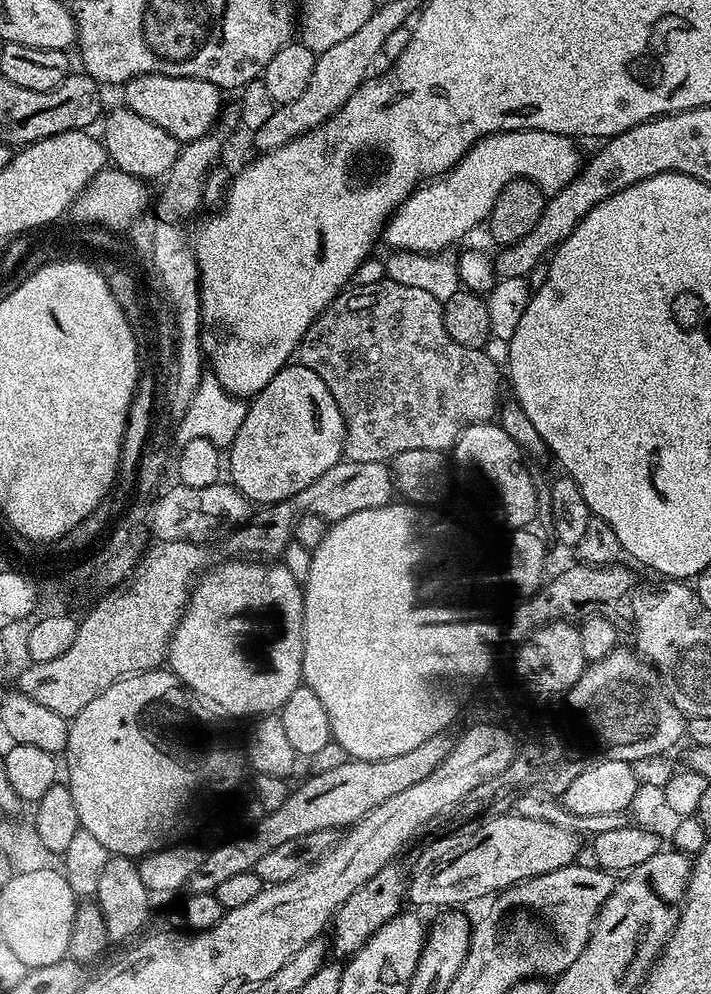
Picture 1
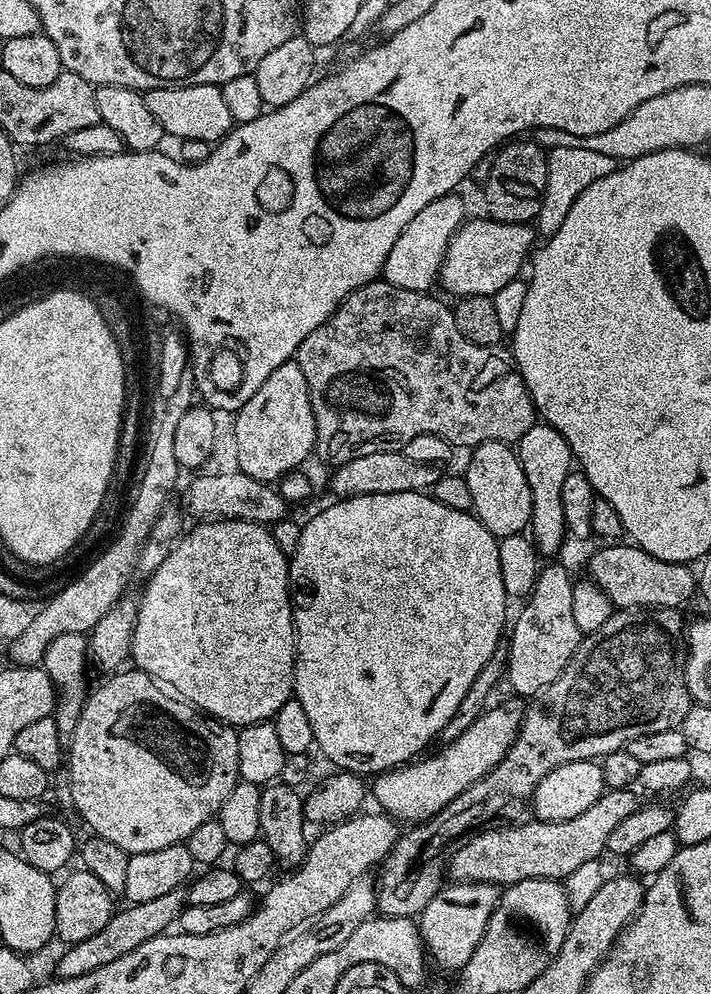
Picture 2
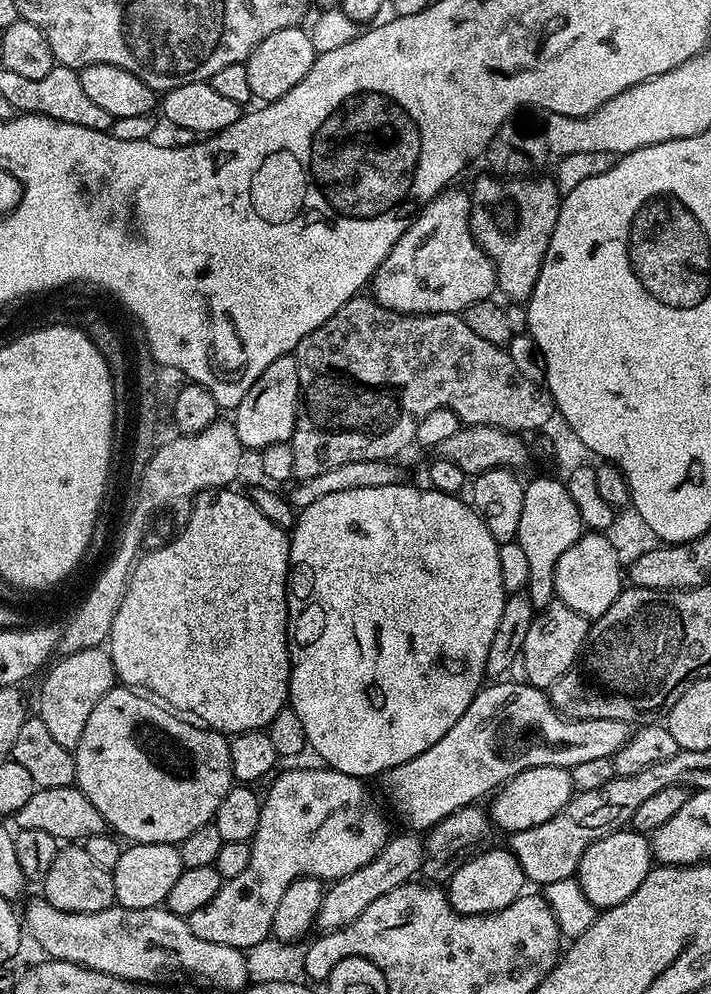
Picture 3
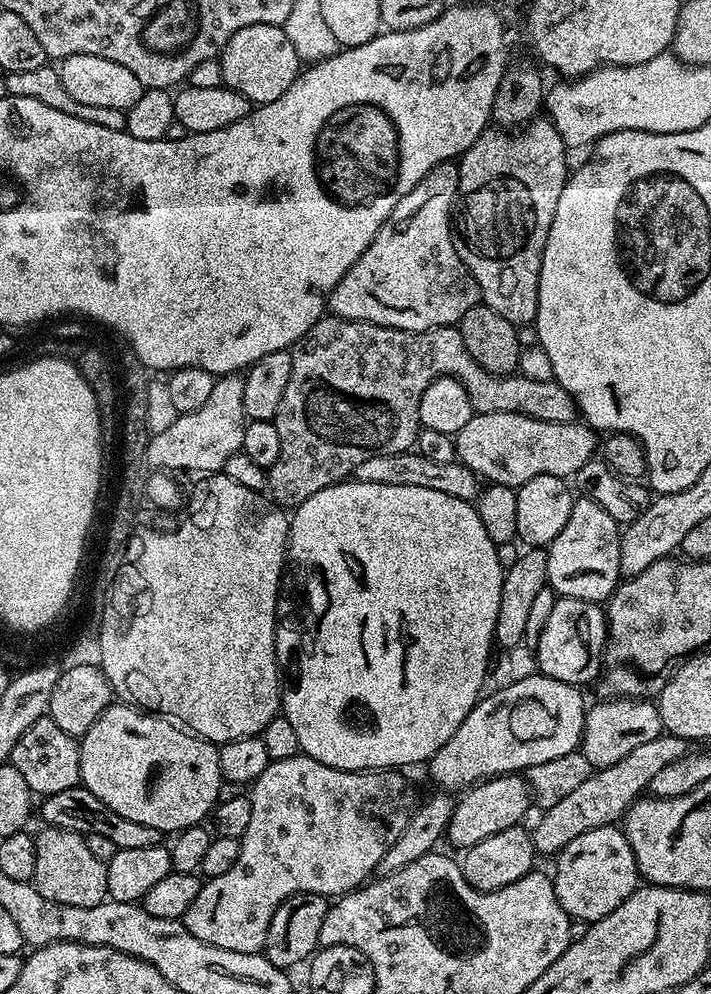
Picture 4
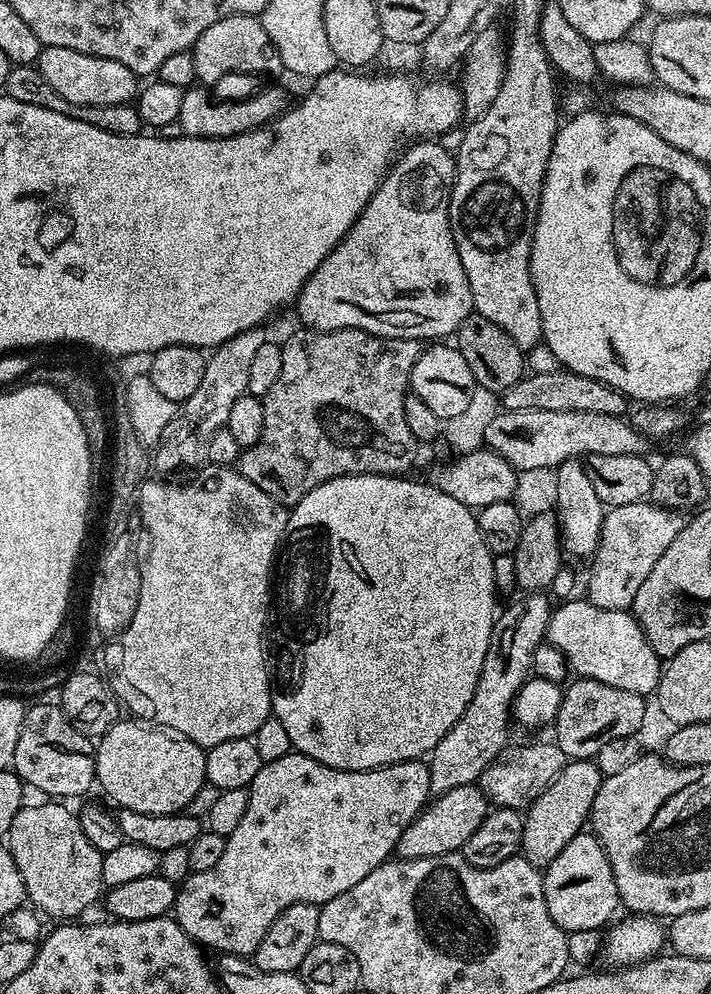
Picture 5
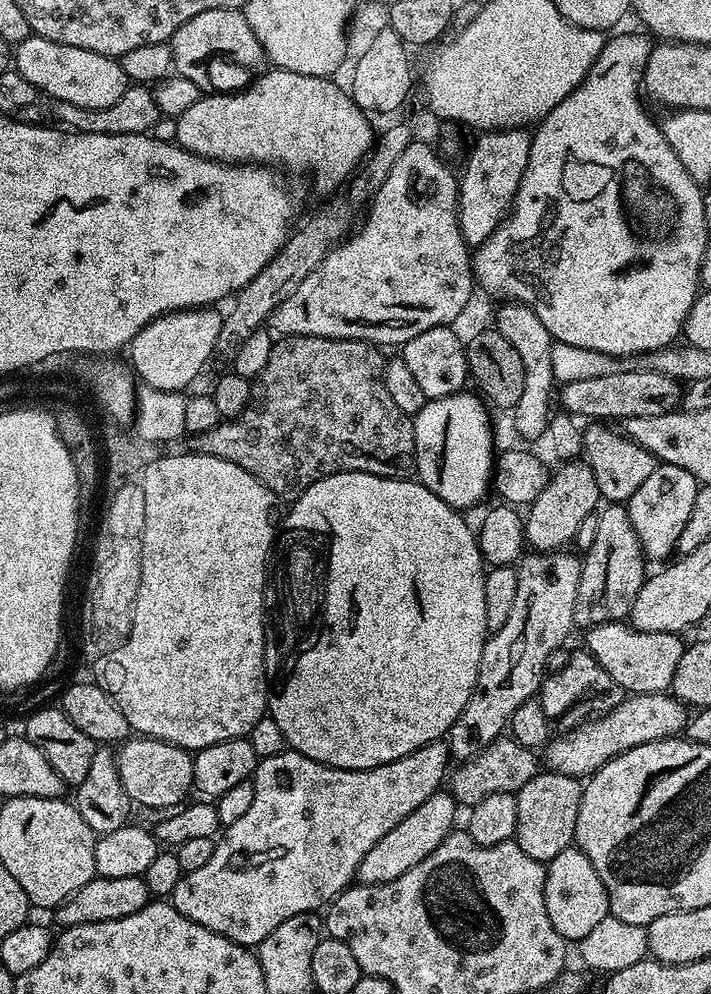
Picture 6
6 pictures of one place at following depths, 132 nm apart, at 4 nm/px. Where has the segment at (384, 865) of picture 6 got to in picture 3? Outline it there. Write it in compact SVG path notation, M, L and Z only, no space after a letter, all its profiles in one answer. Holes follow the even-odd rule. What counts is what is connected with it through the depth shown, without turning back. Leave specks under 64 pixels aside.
M534 766L522 770L514 778L500 785L498 791L491 797L490 815L492 823L505 834L530 830L530 826L542 826L542 822L550 822L566 802L574 795L572 774L567 768L558 766Z

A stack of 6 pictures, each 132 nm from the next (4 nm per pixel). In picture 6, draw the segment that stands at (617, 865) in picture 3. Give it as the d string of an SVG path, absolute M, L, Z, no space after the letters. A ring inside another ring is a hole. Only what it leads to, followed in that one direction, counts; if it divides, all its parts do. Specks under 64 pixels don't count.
M575 846L562 850L546 864L544 897L546 914L550 914L554 930L558 930L558 934L562 934L566 942L579 942L586 938L586 934L589 934L598 922L610 915L606 886L602 886L602 878L598 878L594 862L590 862L590 858L586 858L586 854L582 854L582 850Z

